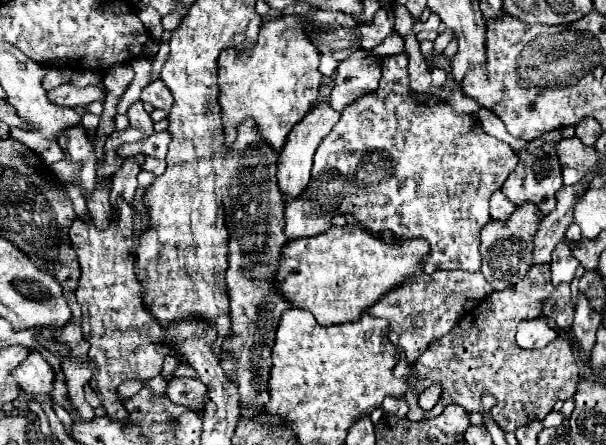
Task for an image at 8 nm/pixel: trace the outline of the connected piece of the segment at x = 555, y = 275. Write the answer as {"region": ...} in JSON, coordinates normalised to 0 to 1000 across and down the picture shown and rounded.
{"region":[[[931,537],[917,551],[917,564],[911,569],[911,587],[908,587],[908,604],[911,604],[911,640],[921,645],[924,636],[944,636],[950,600],[957,591],[944,578],[941,564],[941,542]]]}

